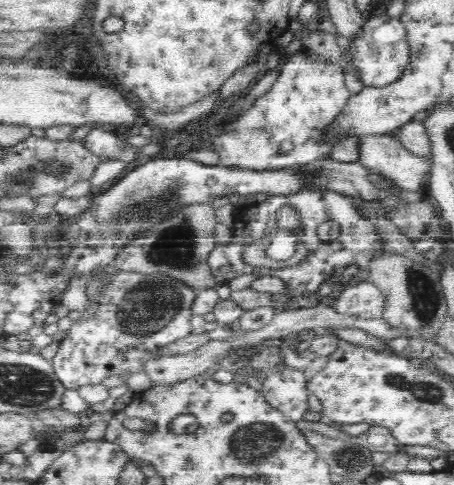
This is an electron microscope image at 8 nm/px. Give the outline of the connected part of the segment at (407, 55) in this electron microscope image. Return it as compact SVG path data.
M378 16L362 27L360 36L351 44L354 65L360 69L360 78L366 87L383 87L396 82L411 62L411 46L407 28L398 18Z

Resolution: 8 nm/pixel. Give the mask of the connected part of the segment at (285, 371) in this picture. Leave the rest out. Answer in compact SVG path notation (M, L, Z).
M284 365L280 370L268 371L260 384L267 402L297 423L305 421L304 416L310 412L308 381L304 371Z

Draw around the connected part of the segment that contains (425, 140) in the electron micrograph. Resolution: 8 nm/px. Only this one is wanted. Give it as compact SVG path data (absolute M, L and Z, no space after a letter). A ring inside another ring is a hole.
M410 121L401 128L389 131L388 136L400 141L412 155L428 163L428 172L433 166L432 141L424 121Z

